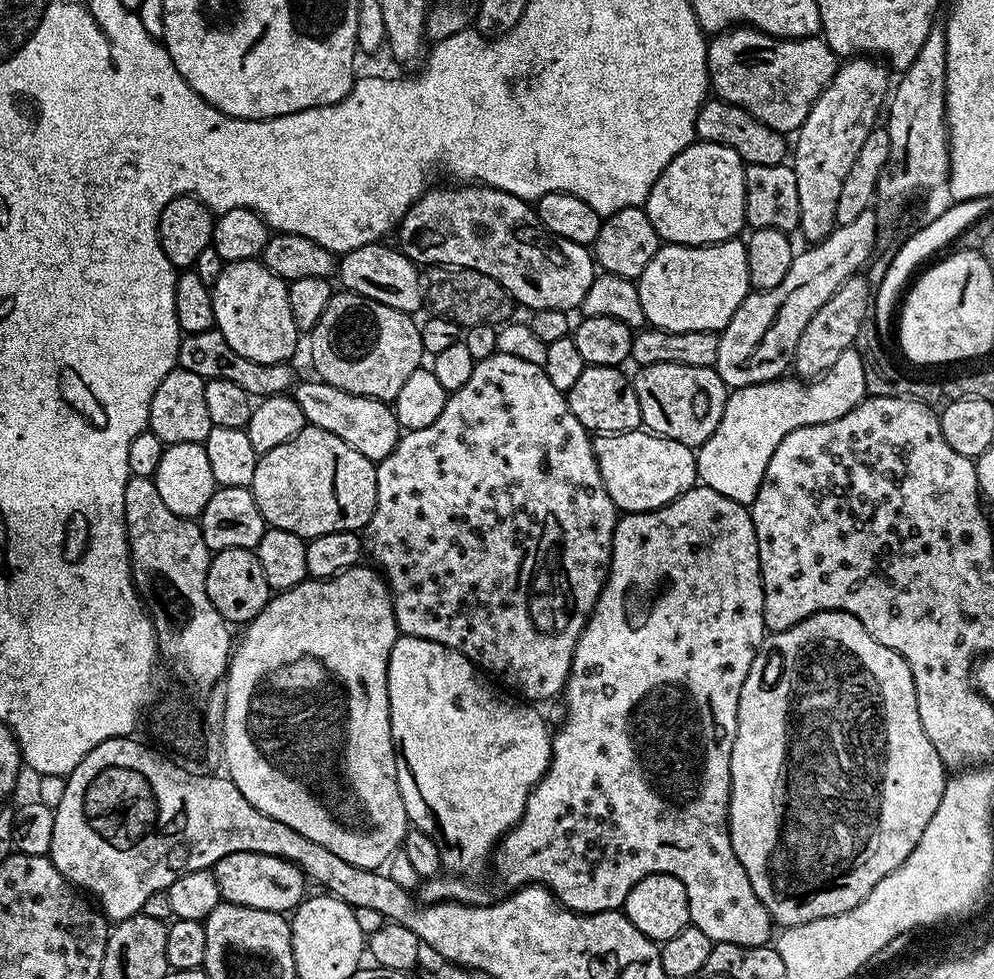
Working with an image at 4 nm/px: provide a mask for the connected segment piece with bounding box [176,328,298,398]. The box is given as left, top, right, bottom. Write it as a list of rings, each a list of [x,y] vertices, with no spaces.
[[[216,328],[206,330],[202,334],[187,334],[181,339],[176,355],[176,363],[181,368],[190,370],[193,374],[198,374],[204,381],[214,378],[226,378],[226,382],[235,382],[237,386],[242,386],[246,394],[253,398],[263,398],[265,396],[283,396],[291,393],[298,383],[298,375],[291,367],[291,363],[283,364],[263,364],[262,362],[250,362],[250,358],[242,358],[222,338],[222,334]]]

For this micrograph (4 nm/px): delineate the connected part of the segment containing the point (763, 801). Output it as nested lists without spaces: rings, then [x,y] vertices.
[[[816,612],[810,618],[790,626],[786,630],[771,633],[764,643],[761,644],[756,652],[754,662],[746,674],[746,682],[742,682],[742,694],[738,698],[736,733],[734,734],[734,746],[730,754],[728,833],[730,834],[730,842],[734,846],[734,854],[738,858],[738,862],[742,862],[742,870],[746,872],[746,878],[750,882],[754,894],[760,899],[762,906],[777,925],[801,924],[802,922],[810,922],[818,918],[837,916],[843,912],[850,911],[851,908],[862,903],[870,894],[870,890],[874,890],[874,886],[878,886],[878,882],[882,882],[882,878],[886,878],[891,872],[898,870],[898,866],[902,866],[902,862],[906,862],[906,858],[914,850],[914,846],[918,846],[918,842],[922,838],[930,818],[934,818],[934,814],[938,810],[938,802],[942,802],[945,783],[946,769],[942,758],[938,754],[938,750],[934,750],[934,742],[930,742],[930,738],[926,738],[926,730],[922,730],[922,718],[918,714],[916,679],[912,676],[910,666],[904,661],[902,654],[890,650],[890,646],[882,646],[882,642],[878,642],[878,638],[874,638],[874,634],[870,634],[870,630],[866,630],[866,626],[862,626],[862,622],[858,622],[858,618],[854,618],[848,612]]]

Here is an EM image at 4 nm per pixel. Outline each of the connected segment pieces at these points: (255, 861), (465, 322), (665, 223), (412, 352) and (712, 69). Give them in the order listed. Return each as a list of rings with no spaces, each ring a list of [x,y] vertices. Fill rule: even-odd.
[[[236,853],[222,858],[214,867],[221,901],[254,910],[291,913],[305,899],[304,872],[299,863],[282,856],[260,853]]]
[[[432,266],[426,272],[426,304],[437,316],[444,316],[467,330],[479,324],[503,325],[511,321],[514,301],[494,278],[473,268],[454,268],[451,266]]]
[[[694,142],[662,170],[648,195],[646,211],[661,241],[669,244],[703,246],[720,244],[745,231],[743,158],[721,144]]]
[[[347,290],[333,291],[330,302],[326,302],[326,310],[322,310],[322,318],[312,328],[312,364],[316,367],[315,375],[330,386],[338,386],[338,390],[346,390],[350,394],[358,394],[366,398],[395,401],[398,390],[406,383],[406,378],[421,367],[426,353],[420,337],[420,324],[409,313],[399,312],[390,306],[382,306],[382,302],[374,302],[365,296],[359,296]]]
[[[733,26],[723,34],[713,35],[707,41],[707,46],[708,83],[711,91],[719,99],[745,108],[766,126],[785,134],[795,133],[804,125],[814,102],[832,81],[838,67],[836,53],[819,35],[810,36],[806,40],[779,40],[777,36],[768,36],[757,28]]]

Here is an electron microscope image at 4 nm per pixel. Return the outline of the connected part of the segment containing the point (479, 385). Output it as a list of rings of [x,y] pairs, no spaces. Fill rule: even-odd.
[[[496,351],[490,358],[476,362],[466,386],[449,395],[446,406],[442,406],[442,414],[438,414],[430,426],[413,432],[405,431],[401,435],[391,454],[376,464],[376,481],[376,509],[368,527],[363,529],[362,539],[367,559],[373,560],[369,561],[388,582],[397,629],[405,636],[426,638],[458,650],[505,689],[508,687],[521,692],[516,694],[525,701],[537,702],[548,700],[551,696],[559,697],[572,674],[572,655],[578,638],[592,617],[600,591],[608,579],[608,563],[612,561],[612,539],[618,519],[616,503],[610,494],[606,494],[606,486],[594,458],[592,436],[582,422],[574,418],[567,395],[552,385],[541,365],[522,362],[522,358],[514,358],[514,354]]]

